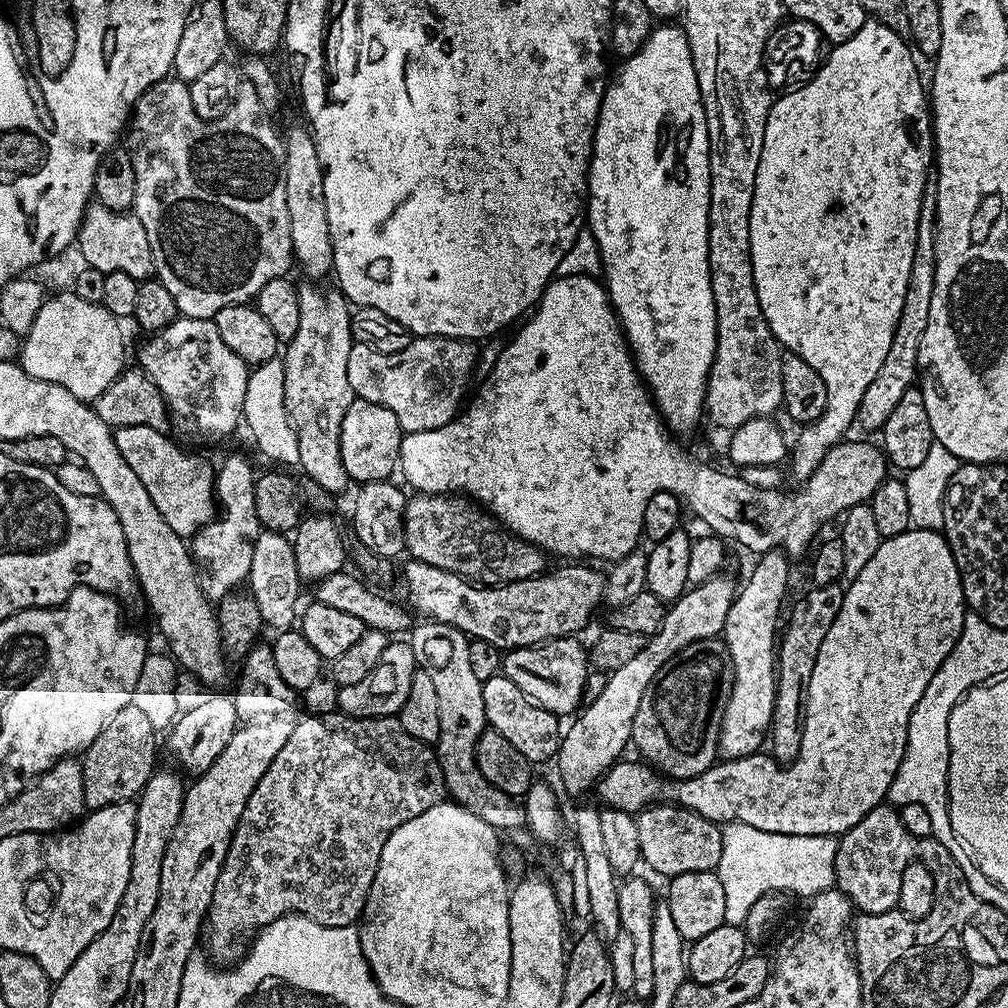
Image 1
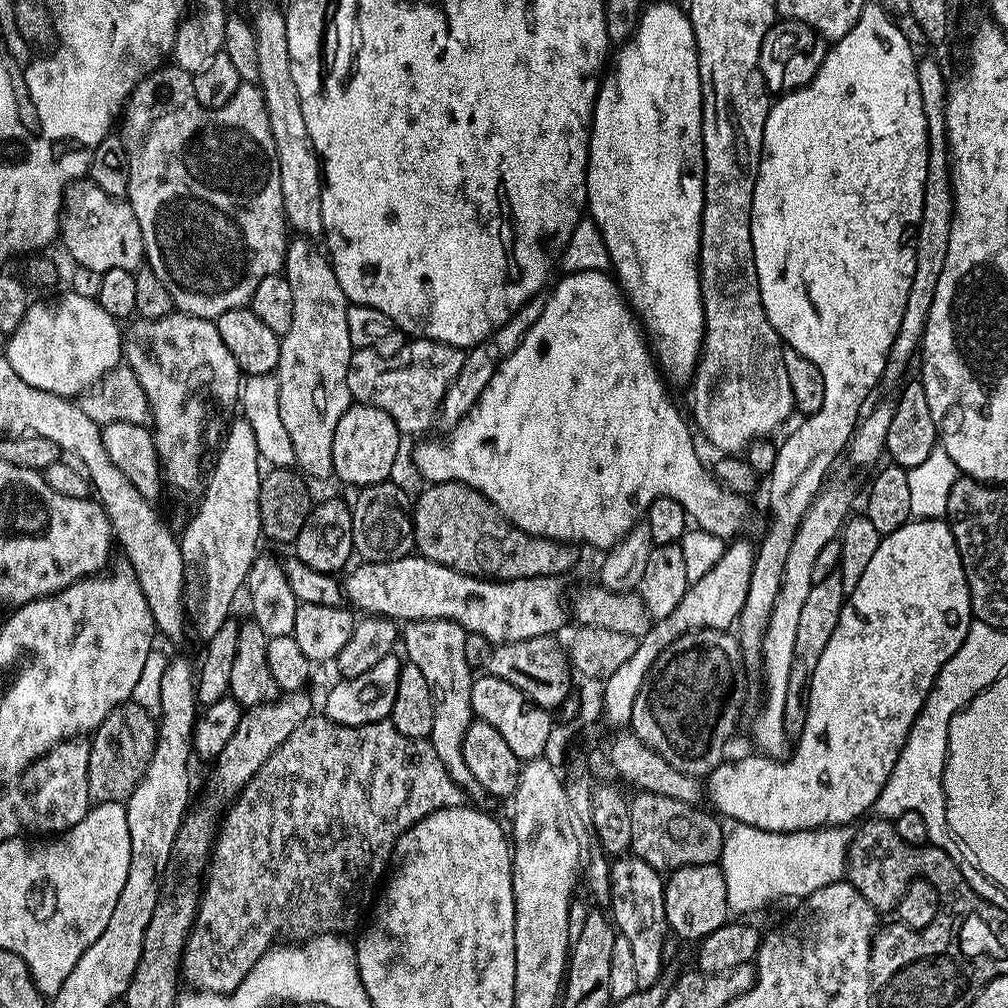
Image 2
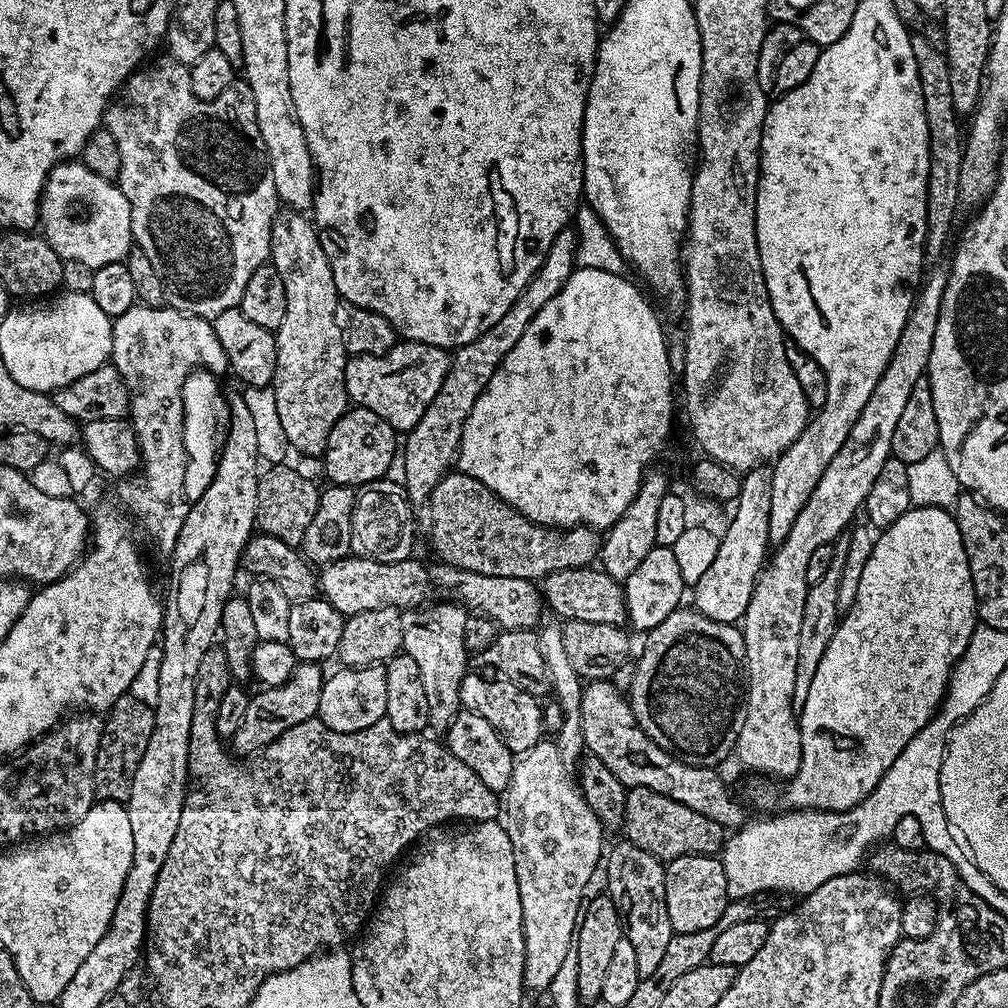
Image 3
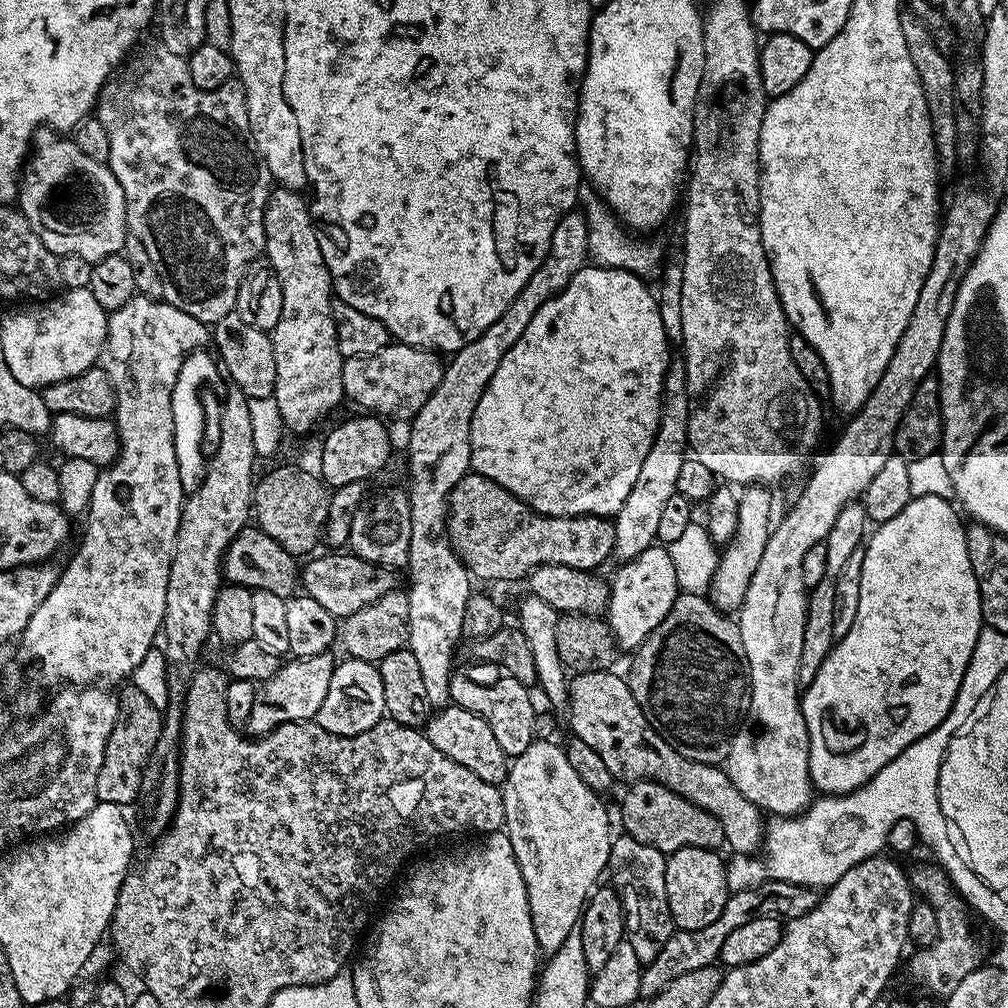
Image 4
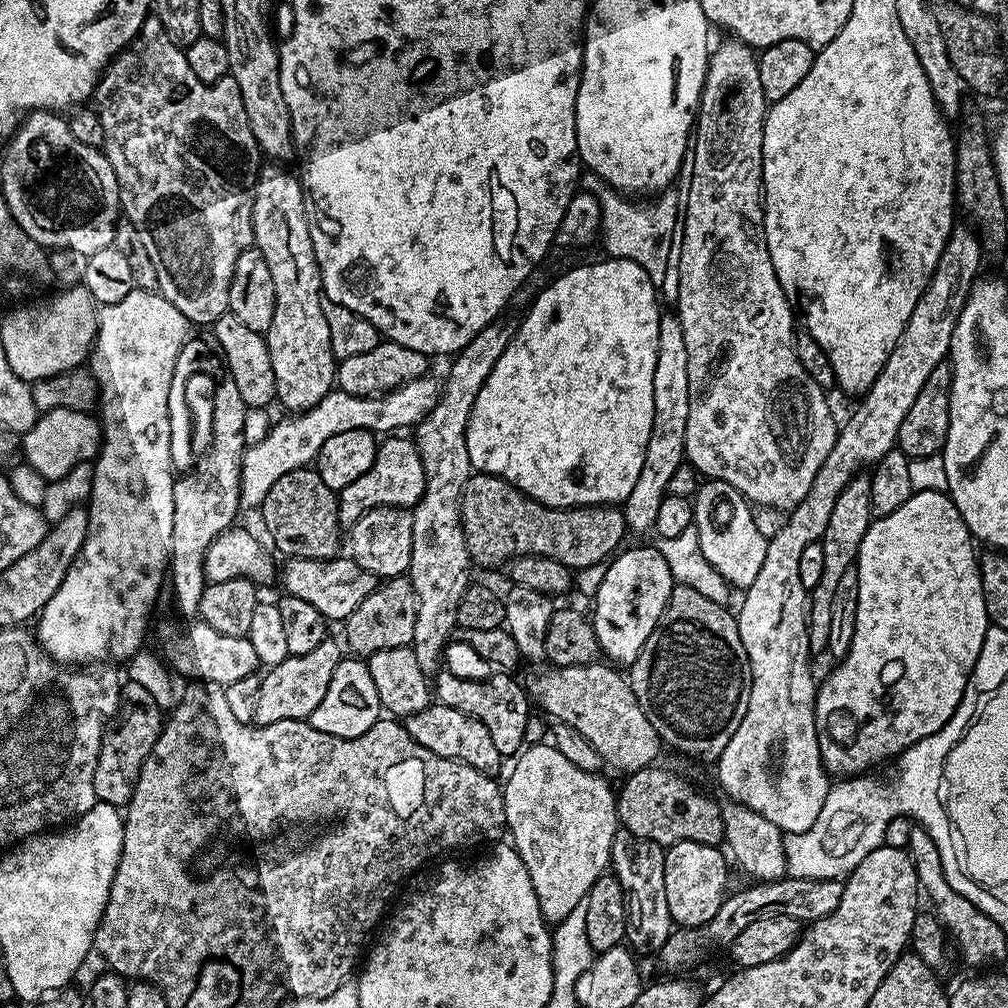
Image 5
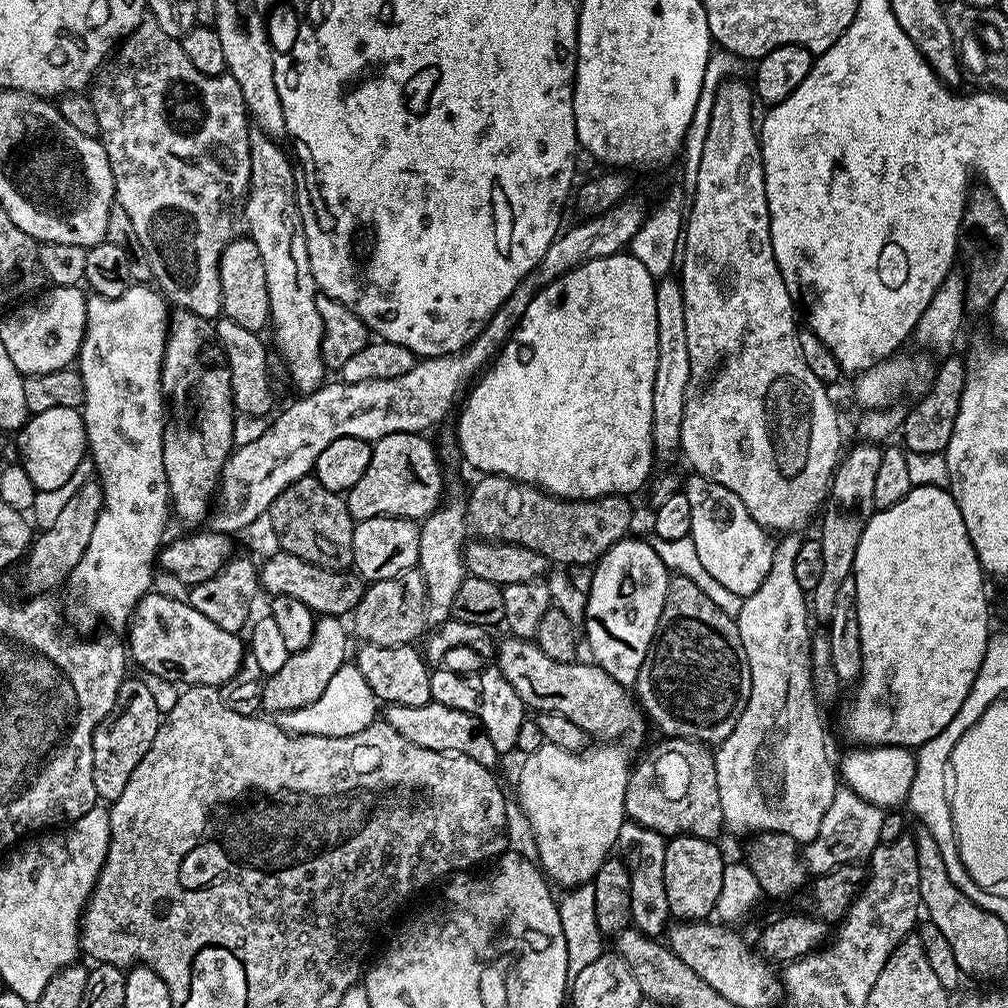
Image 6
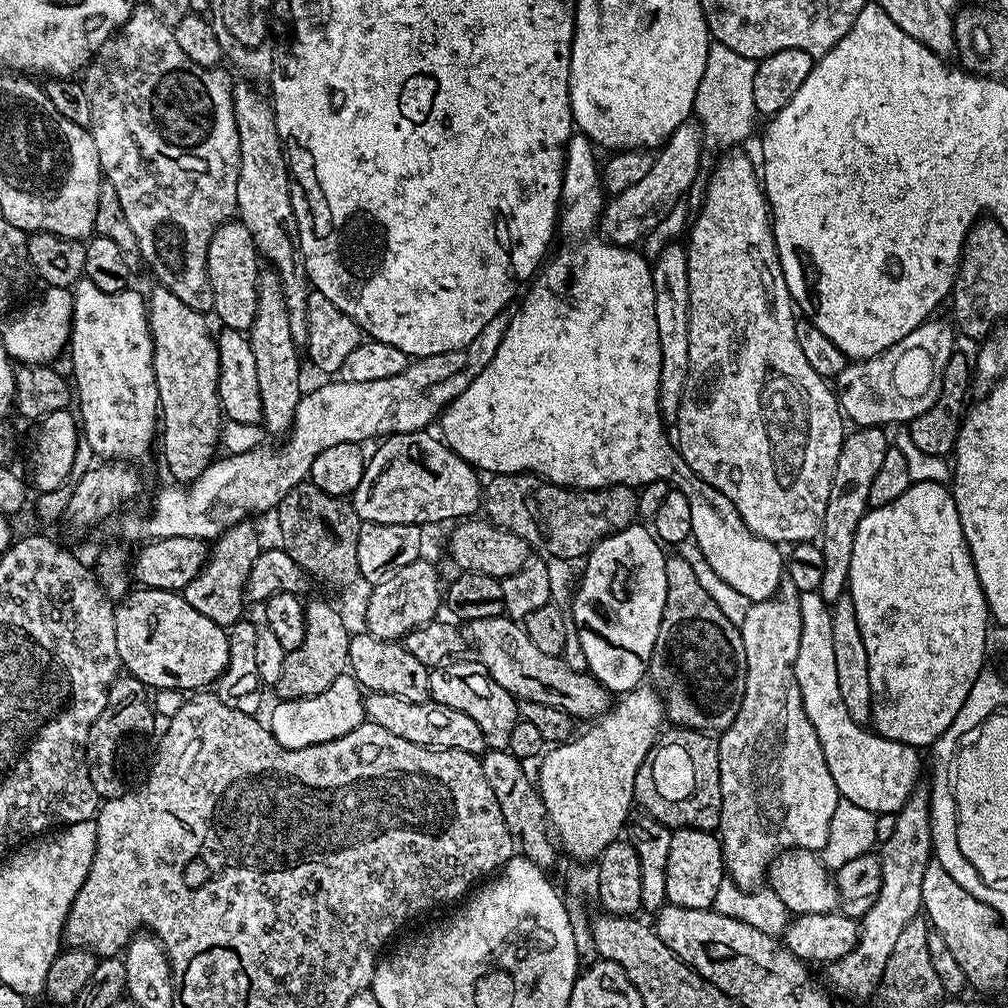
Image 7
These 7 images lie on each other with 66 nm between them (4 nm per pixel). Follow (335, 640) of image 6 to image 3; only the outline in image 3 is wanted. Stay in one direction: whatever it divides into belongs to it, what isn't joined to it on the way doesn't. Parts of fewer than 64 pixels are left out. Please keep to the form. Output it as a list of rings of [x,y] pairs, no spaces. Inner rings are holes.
[[[316,662],[297,663],[294,674],[290,674],[285,684],[273,688],[261,687],[257,696],[249,695],[242,726],[238,726],[238,730],[230,737],[231,751],[236,754],[259,754],[268,744],[283,738],[286,730],[298,726],[298,722],[313,719],[320,710],[322,686],[326,679],[326,672],[320,668],[323,667]]]

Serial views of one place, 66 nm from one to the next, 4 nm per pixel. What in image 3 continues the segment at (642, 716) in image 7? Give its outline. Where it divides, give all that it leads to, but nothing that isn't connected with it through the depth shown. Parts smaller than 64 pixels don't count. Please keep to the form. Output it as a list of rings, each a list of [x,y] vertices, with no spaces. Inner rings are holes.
[[[552,742],[538,743],[516,760],[510,786],[502,800],[502,823],[514,846],[518,898],[522,898],[526,942],[524,987],[543,993],[567,952],[574,948],[584,891],[596,867],[602,864],[606,829],[598,822],[598,814],[590,810],[573,773],[563,766]]]

